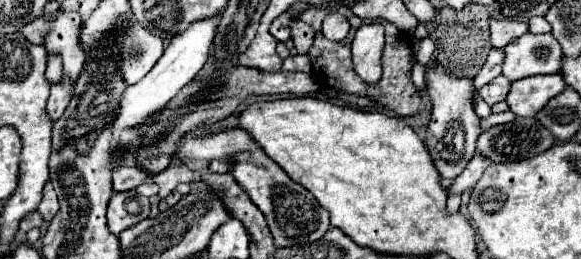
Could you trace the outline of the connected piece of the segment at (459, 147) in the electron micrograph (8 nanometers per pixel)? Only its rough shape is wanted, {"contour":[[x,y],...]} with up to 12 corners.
{"contour":[[427,68],[433,104],[425,146],[457,178],[481,134],[471,78]]}

